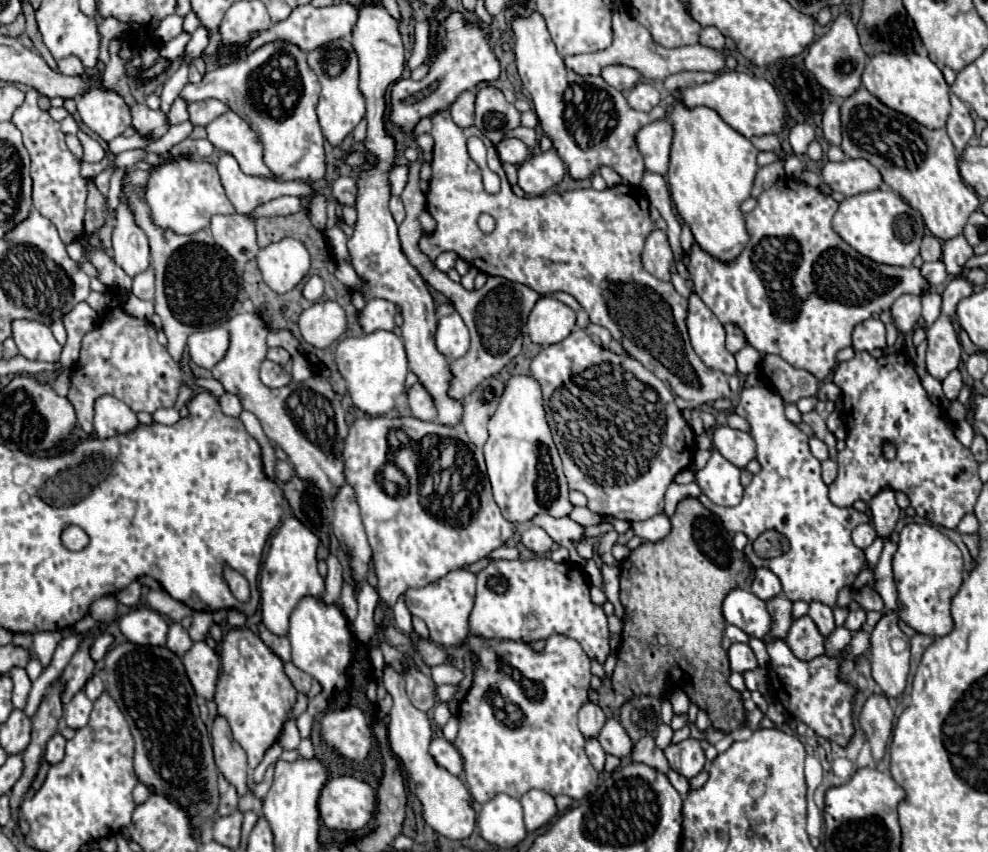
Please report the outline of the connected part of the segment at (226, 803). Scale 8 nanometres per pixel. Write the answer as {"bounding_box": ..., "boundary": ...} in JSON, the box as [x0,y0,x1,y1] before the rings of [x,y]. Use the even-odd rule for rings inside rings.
{"bounding_box":[218,787,238,815],"boundary":[[[230,787],[228,793],[222,795],[222,799],[220,799],[220,809],[218,809],[218,813],[220,813],[220,815],[230,815],[230,813],[236,809],[236,803],[238,803],[238,793],[236,793],[234,787]]]}

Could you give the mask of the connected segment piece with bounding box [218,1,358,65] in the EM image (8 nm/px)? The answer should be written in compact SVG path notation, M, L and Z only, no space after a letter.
M340 1L340 3L334 3L330 7L314 7L314 5L302 5L302 7L296 7L292 9L290 17L272 25L268 31L264 33L258 33L252 37L250 45L248 47L240 47L240 49L234 49L232 55L224 55L222 59L218 59L218 65L226 65L226 63L234 63L238 61L240 55L244 53L250 53L254 49L258 49L260 45L264 43L270 43L270 41L276 41L276 39L284 39L284 41L290 41L294 45L298 45L300 49L304 51L314 51L316 47L328 43L328 41L336 41L336 39L348 39L352 35L352 27L356 25L356 19L358 19L358 5L354 3L348 3L348 1Z

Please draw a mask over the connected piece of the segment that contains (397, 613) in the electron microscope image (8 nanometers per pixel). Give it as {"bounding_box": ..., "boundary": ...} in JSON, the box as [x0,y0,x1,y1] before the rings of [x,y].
{"bounding_box":[392,595,412,633],"boundary":[[[404,595],[398,597],[396,605],[392,607],[394,609],[394,619],[396,619],[396,625],[404,631],[404,633],[412,633],[412,621],[410,621],[410,611],[404,603]]]}

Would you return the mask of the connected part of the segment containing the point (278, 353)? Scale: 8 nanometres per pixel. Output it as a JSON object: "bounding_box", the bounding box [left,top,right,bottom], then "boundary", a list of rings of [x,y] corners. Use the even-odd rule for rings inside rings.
{"bounding_box":[266,347,290,365],"boundary":[[[272,347],[272,349],[268,349],[268,355],[266,355],[270,361],[274,361],[274,363],[278,363],[278,365],[286,365],[288,361],[290,361],[290,353],[286,351],[286,349],[282,349],[282,347]]]}

